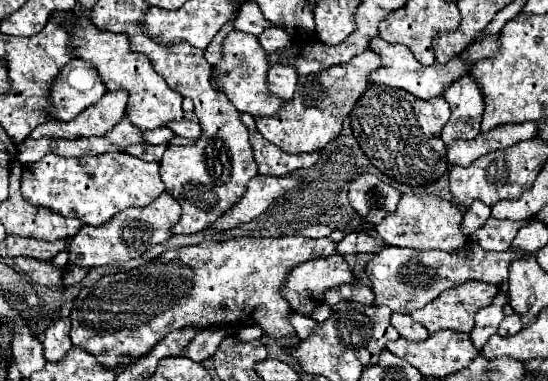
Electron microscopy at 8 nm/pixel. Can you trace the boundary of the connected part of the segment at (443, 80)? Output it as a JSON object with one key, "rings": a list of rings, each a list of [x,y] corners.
{"rings":[[[494,34],[494,36],[484,36],[480,40],[474,40],[466,50],[462,50],[456,58],[452,58],[450,62],[446,64],[438,64],[434,62],[432,66],[424,66],[420,62],[416,62],[414,54],[402,46],[402,44],[388,44],[384,42],[382,38],[374,38],[370,42],[370,48],[374,52],[378,52],[382,56],[382,66],[372,74],[372,82],[376,84],[386,84],[386,86],[396,86],[396,88],[402,88],[410,94],[414,94],[416,98],[422,98],[422,100],[432,100],[432,98],[438,98],[444,94],[444,90],[448,86],[452,86],[452,82],[456,82],[458,78],[462,78],[466,72],[472,70],[472,66],[484,58],[494,58],[498,52],[500,52],[500,34]]]}

